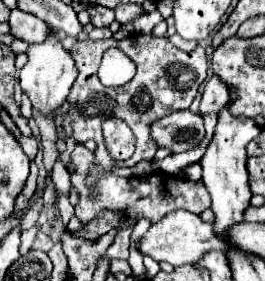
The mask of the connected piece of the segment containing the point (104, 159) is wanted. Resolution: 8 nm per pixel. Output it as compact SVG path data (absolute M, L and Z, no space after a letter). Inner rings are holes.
M132 34L124 40L114 40L114 38L98 40L98 42L76 40L74 46L70 48L70 54L76 60L80 74L68 94L68 102L72 108L68 110L63 121L63 128L66 136L73 138L76 142L86 142L88 138L96 140L98 144L96 164L102 166L104 170L112 170L114 166L136 166L140 160L152 160L158 150L158 144L150 136L150 126L156 120L176 110L190 108L192 100L198 94L198 86L206 80L206 68L208 68L208 60L206 60L202 46L196 46L192 52L182 52L176 46L172 46L168 38L156 38L156 36L146 36L146 34ZM108 48L120 48L136 64L134 80L130 80L128 84L120 88L104 88L96 76L102 54ZM108 116L122 118L136 134L136 152L132 154L132 158L116 162L108 154L104 146L104 138L102 138L102 122Z

